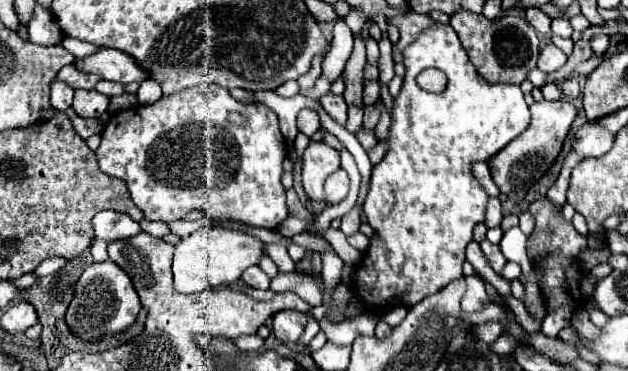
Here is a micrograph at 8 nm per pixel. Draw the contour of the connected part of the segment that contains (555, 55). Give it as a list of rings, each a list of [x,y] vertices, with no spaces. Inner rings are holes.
[[[551,43],[551,45],[547,45],[547,47],[541,51],[541,57],[539,57],[537,67],[539,67],[541,71],[545,71],[545,73],[551,73],[551,71],[557,71],[559,67],[563,67],[565,61],[567,61],[567,55]]]

